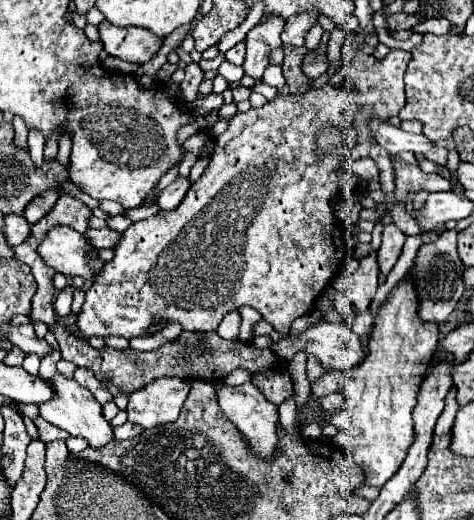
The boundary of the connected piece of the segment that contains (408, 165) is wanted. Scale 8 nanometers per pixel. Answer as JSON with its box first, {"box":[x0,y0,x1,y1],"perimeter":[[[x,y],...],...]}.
{"box":[393,151,452,209],"perimeter":[[[411,151],[395,155],[393,169],[395,169],[395,197],[403,205],[403,209],[405,209],[403,197],[407,195],[413,195],[419,191],[448,191],[452,187],[450,180],[437,173],[423,173]]]}

